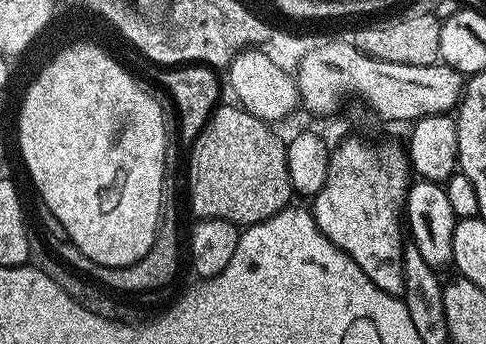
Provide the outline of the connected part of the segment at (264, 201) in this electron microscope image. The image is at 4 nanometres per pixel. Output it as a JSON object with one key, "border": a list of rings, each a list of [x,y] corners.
{"border":[[[238,104],[215,107],[205,128],[190,147],[191,159],[187,162],[187,194],[191,197],[191,210],[196,219],[216,218],[229,220],[233,225],[246,228],[269,220],[292,201],[293,191],[287,167],[287,147],[284,139],[274,134],[272,127],[244,110]]]}

